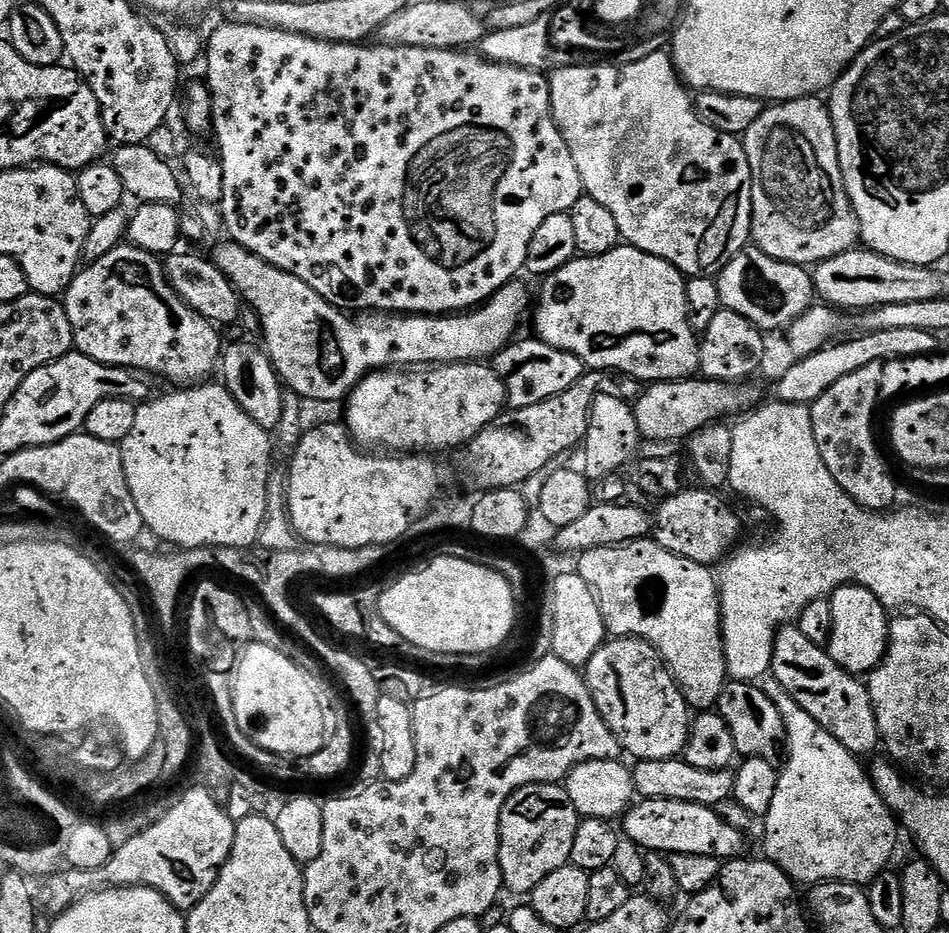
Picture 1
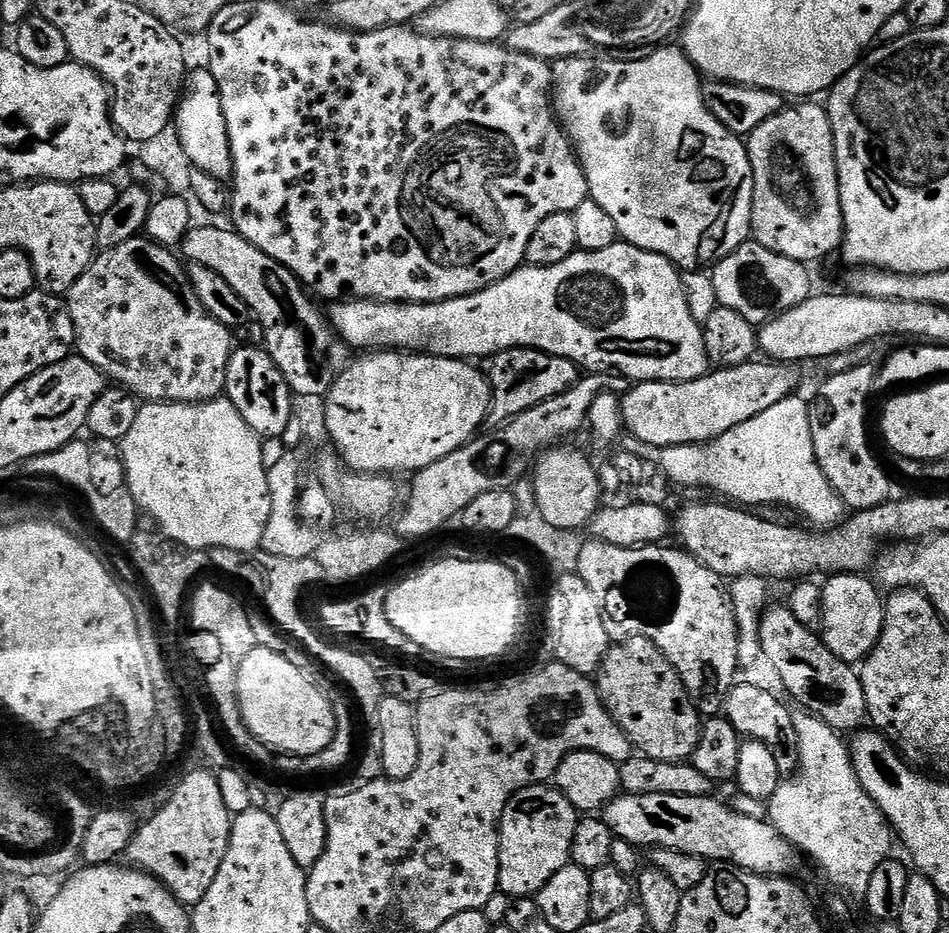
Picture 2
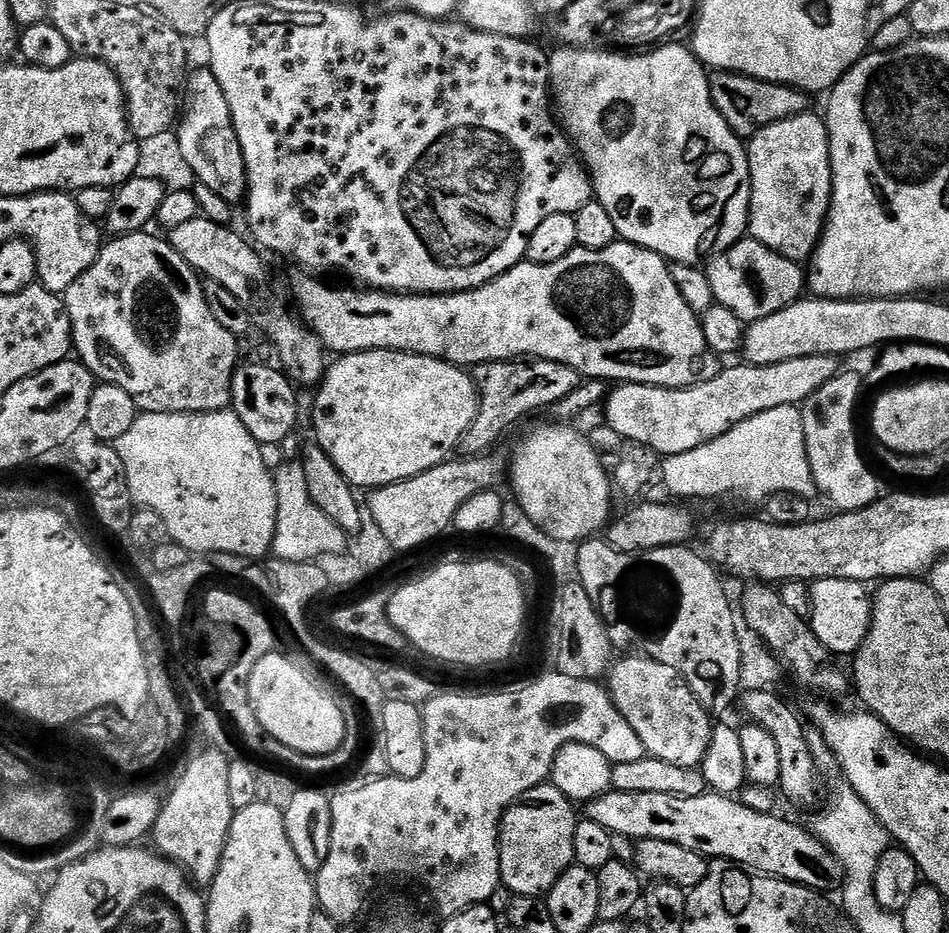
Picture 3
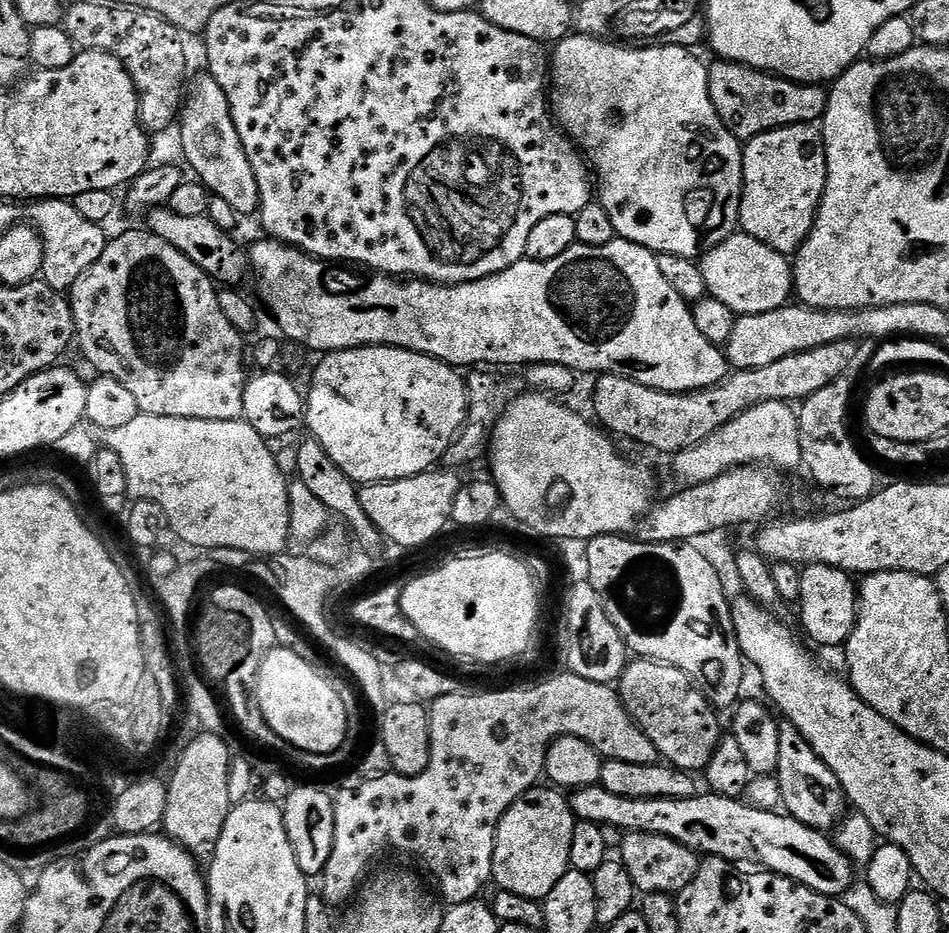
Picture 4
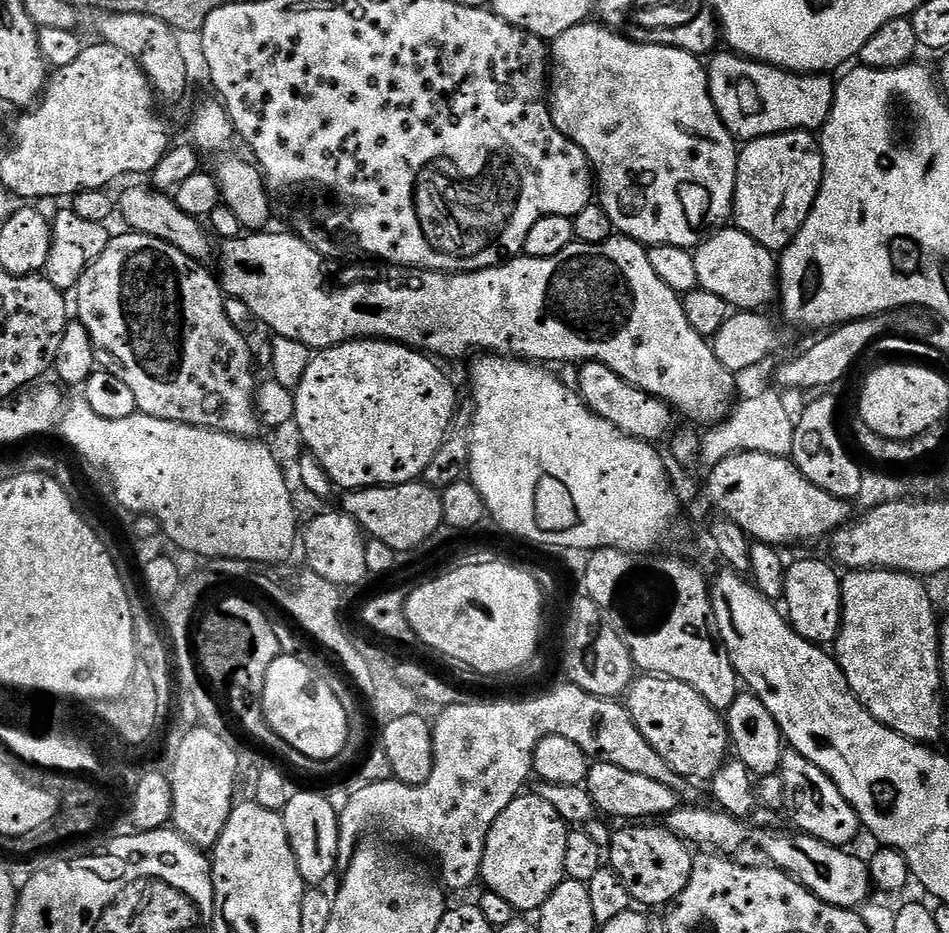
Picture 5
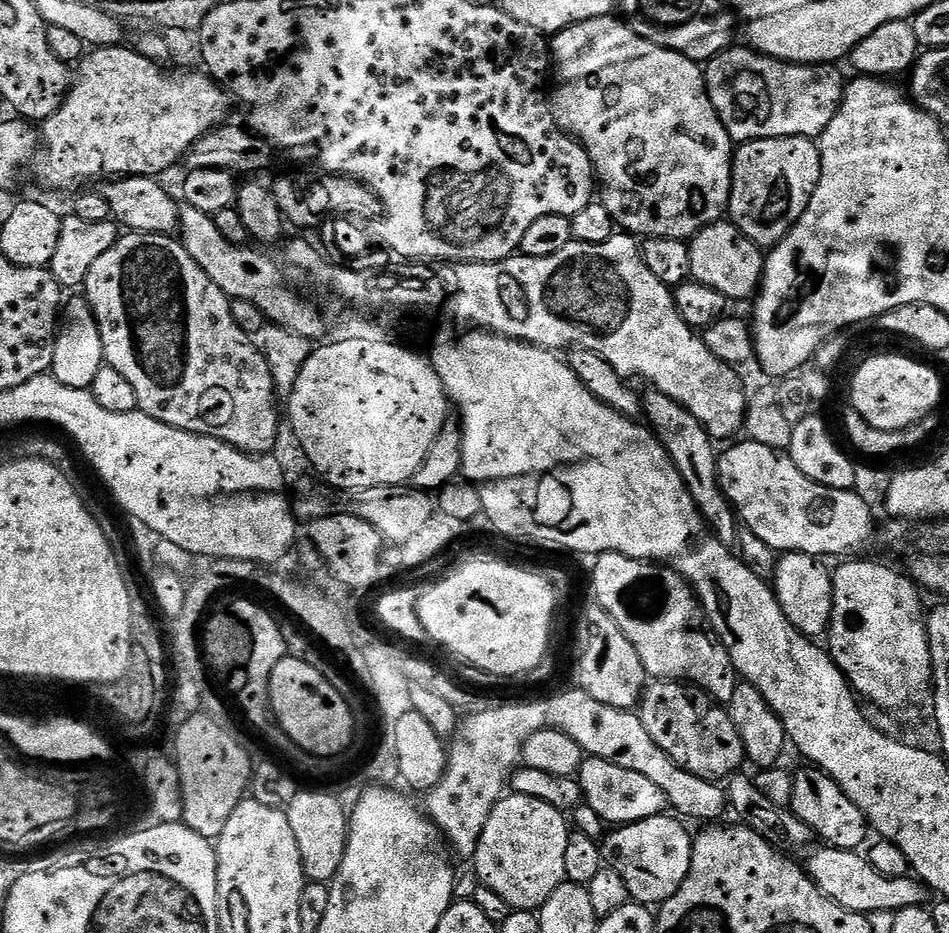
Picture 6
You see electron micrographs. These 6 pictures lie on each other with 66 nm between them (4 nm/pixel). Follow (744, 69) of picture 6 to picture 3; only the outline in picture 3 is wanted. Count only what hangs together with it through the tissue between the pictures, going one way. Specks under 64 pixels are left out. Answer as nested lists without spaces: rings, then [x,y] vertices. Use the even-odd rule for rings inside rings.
[[[717,71],[711,73],[710,83],[714,106],[741,138],[751,138],[766,126],[782,122],[791,116],[800,116],[810,108],[809,93],[792,88],[789,84],[766,82],[753,76],[742,76],[739,72]]]

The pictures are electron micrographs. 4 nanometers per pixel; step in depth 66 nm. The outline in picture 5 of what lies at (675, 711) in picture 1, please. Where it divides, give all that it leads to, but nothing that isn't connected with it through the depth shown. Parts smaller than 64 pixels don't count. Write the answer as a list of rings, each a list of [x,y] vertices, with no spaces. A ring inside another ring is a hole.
[[[640,674],[626,693],[626,707],[638,730],[642,730],[642,738],[666,758],[677,774],[689,781],[711,781],[713,774],[729,759],[730,741],[725,717],[712,708],[694,686],[669,676]]]

